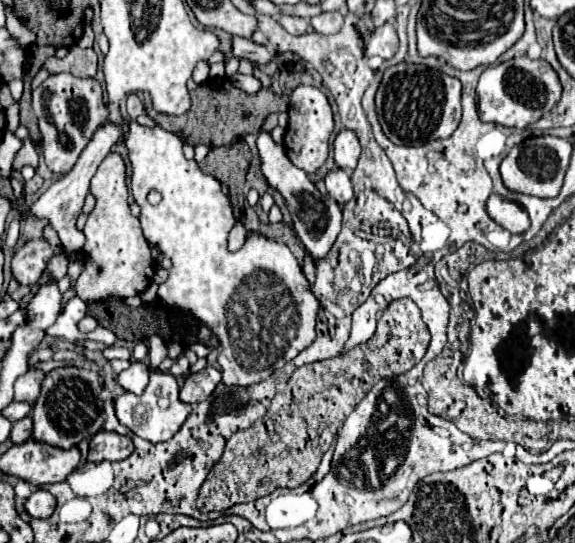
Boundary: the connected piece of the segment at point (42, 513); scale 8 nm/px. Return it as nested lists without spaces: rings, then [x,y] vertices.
[[[38,489],[34,491],[28,499],[26,499],[26,511],[32,515],[32,517],[38,517],[38,519],[48,519],[56,509],[56,499],[52,493],[44,491],[44,489]]]

